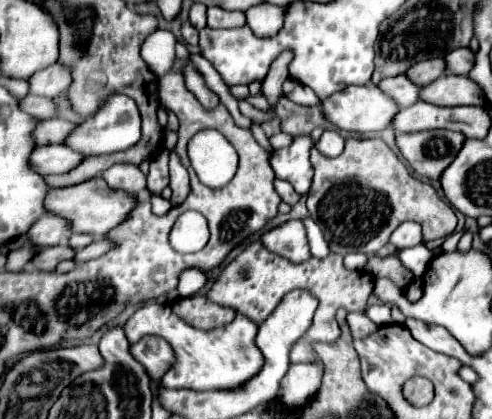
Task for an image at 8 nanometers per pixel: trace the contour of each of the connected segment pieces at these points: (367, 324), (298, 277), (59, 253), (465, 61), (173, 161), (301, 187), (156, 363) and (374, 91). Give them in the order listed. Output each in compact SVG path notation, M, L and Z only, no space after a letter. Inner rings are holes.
M348 312L346 320L348 320L348 326L350 326L354 339L366 338L368 334L378 330L378 326L374 322L370 322L362 312Z
M252 242L228 266L222 268L218 280L208 290L208 298L216 304L234 308L236 312L248 316L256 324L262 324L280 304L284 294L288 294L296 288L308 290L314 298L320 300L320 306L318 306L312 328L308 330L308 334L304 338L298 340L298 348L292 348L292 354L290 354L292 362L308 362L308 360L316 358L316 354L312 350L312 342L334 342L340 336L340 328L334 320L334 314L338 308L362 310L362 312L366 310L366 300L368 300L370 292L374 290L374 282L370 282L370 280L372 278L368 272L346 270L344 256L340 256L340 254L330 254L322 260L312 256L306 262L294 264L288 258L266 250L260 242ZM242 268L246 268L246 272L248 272L246 278L240 276Z
M50 246L50 248L44 248L40 250L34 258L32 258L32 264L38 268L38 270L54 270L56 264L64 258L72 258L74 256L74 250L68 248L68 246Z
M468 48L452 50L450 54L444 56L446 72L448 74L468 74L468 70L472 68L472 58L474 58L474 52L470 52Z
M174 154L170 156L170 184L168 186L172 188L172 198L170 198L172 206L180 204L188 196L188 190L190 190L188 172Z
M308 136L294 138L294 144L282 150L274 150L270 160L276 178L282 178L294 186L298 194L306 194L312 182L312 166L308 160L312 148L312 140Z
M144 336L140 342L132 344L130 354L146 370L148 378L158 384L162 382L164 372L172 364L172 350L168 350L168 344L152 336Z
M374 84L370 86L346 86L320 102L322 116L338 130L346 132L374 132L390 128L390 120L400 110L386 94L382 94Z

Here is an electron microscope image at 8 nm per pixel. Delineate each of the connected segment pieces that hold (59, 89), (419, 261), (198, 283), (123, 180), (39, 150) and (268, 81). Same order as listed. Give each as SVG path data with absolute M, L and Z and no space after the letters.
M52 64L44 70L40 70L38 74L34 74L34 78L30 80L30 92L34 96L44 96L44 98L56 98L60 96L66 88L68 88L68 70L60 64Z
M418 244L418 246L414 246L414 248L404 248L404 250L400 250L400 254L398 254L398 258L402 260L402 264L414 274L414 276L424 276L424 272L426 272L426 266L430 264L430 260L432 260L432 254L430 254L430 250L426 248L425 244Z
M186 268L182 274L180 274L180 284L178 284L178 294L180 296L192 296L196 294L202 286L206 284L206 276L196 270L196 268Z
M114 164L102 172L102 178L106 180L108 188L124 190L132 196L142 194L146 188L146 176L140 172L138 166L132 164Z
M36 146L30 152L28 164L38 174L62 174L64 170L72 170L76 162L80 162L84 156L68 150L66 146Z
M280 54L280 58L276 58L276 62L270 66L268 76L264 78L262 86L260 86L260 94L270 102L270 106L274 108L278 98L282 96L282 84L284 84L284 72L280 72L280 68L286 68L288 62L292 60L292 54Z

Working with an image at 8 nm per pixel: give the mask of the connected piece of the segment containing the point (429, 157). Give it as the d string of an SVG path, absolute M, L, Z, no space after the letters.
M426 130L396 136L402 156L410 162L412 170L424 178L440 178L460 152L464 140L464 134L452 130Z

